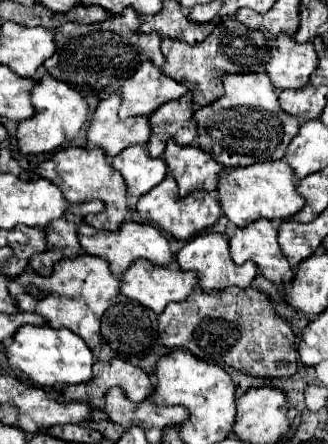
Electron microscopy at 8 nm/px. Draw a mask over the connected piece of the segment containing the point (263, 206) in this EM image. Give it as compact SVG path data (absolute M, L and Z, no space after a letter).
M263 161L249 167L223 169L219 173L217 201L225 213L225 217L237 227L249 225L259 217L265 219L287 219L295 215L303 207L303 197L295 191L295 177L291 167L285 161Z

